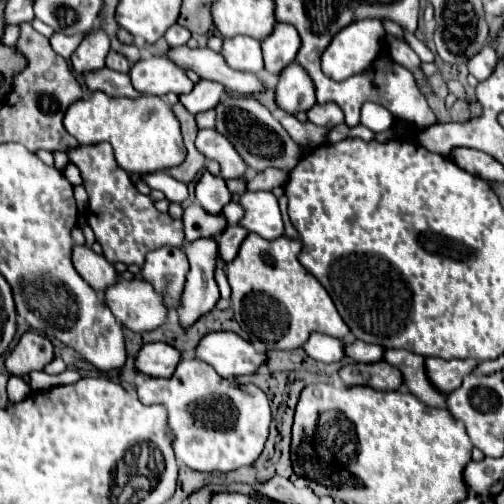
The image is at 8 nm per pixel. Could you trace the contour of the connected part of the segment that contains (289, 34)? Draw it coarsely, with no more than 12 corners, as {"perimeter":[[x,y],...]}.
{"perimeter":[[275,24],[261,42],[265,70],[279,74],[301,40],[293,26]]}

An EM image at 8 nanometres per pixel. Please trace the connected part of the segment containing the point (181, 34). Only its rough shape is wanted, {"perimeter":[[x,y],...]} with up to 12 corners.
{"perimeter":[[179,24],[165,32],[169,46],[187,44],[191,32]]}

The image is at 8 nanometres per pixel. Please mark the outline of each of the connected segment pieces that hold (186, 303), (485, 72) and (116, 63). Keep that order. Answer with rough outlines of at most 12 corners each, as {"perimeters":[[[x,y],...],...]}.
{"perimeters":[[[217,244],[187,246],[191,270],[177,306],[191,328],[219,302],[213,278]],[[485,46],[473,60],[469,72],[479,82],[495,70],[497,52]],[[115,50],[107,54],[107,68],[127,74],[131,64]]]}

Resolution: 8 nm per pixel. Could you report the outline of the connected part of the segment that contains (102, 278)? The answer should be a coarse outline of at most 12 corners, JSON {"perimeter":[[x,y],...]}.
{"perimeter":[[87,246],[73,266],[97,292],[119,280],[115,266]]}

